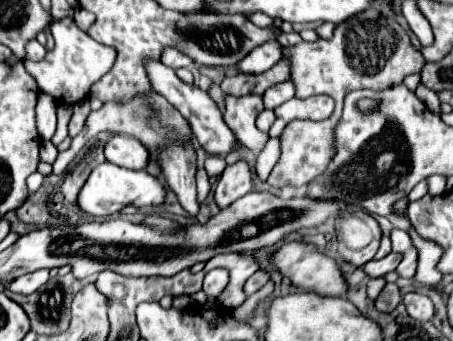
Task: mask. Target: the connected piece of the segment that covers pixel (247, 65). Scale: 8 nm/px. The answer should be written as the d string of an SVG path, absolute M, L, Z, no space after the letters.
M273 39L263 43L261 47L253 49L239 65L237 69L241 73L263 73L267 69L271 69L275 63L279 63L283 59L283 45Z

